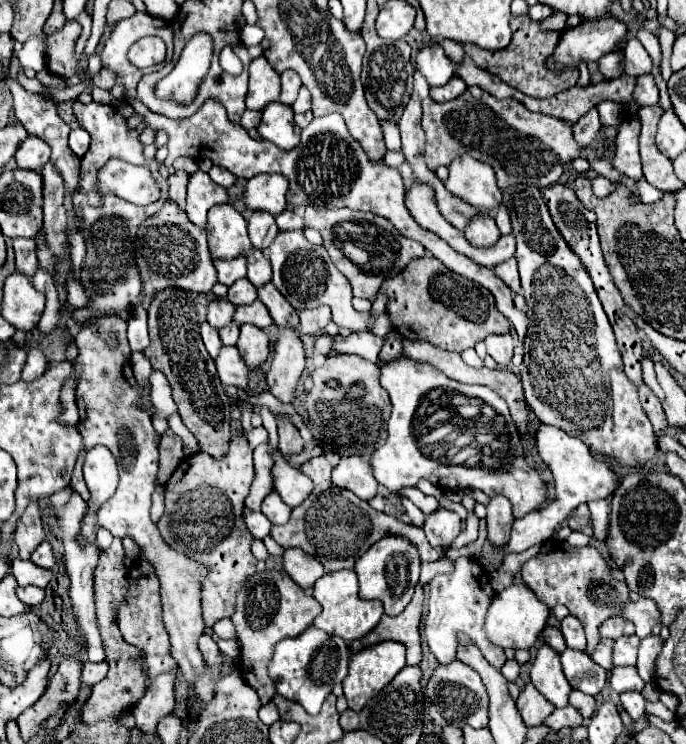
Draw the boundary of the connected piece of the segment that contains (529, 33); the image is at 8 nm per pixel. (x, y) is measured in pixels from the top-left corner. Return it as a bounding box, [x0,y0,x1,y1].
[466,16,578,98]

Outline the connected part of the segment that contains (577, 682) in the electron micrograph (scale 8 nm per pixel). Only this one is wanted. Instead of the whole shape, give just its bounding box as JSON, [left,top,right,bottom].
[560,648,606,696]

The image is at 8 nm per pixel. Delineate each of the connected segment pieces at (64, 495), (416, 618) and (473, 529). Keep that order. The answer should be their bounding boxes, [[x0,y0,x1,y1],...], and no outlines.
[[50,486,72,518],[350,584,424,666],[451,512,478,549]]

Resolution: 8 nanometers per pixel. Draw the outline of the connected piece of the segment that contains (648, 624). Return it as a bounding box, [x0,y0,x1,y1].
[624,598,662,638]

